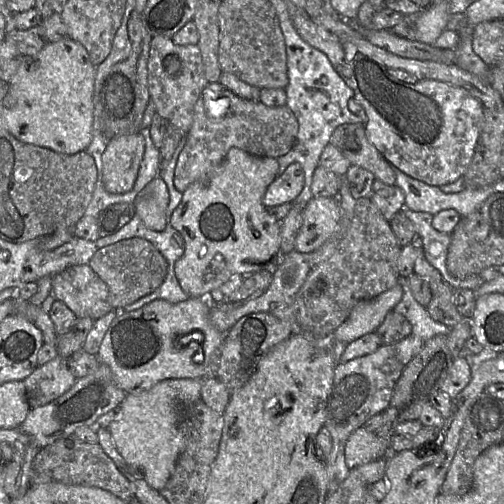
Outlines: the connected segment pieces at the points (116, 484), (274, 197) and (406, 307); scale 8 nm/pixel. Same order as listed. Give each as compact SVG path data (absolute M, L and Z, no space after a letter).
M72 434L42 448L33 460L29 487L49 481L98 487L111 492L124 501L137 503L130 481L105 453L101 445L98 442L84 442Z
M298 163L288 166L267 188L263 197L266 207L294 203L304 187L304 171Z
M400 276L398 283L403 288L403 296L393 310L407 318L412 326L411 334L421 338L424 342L437 335L448 335L452 328L432 319L427 308L413 297L408 279Z

